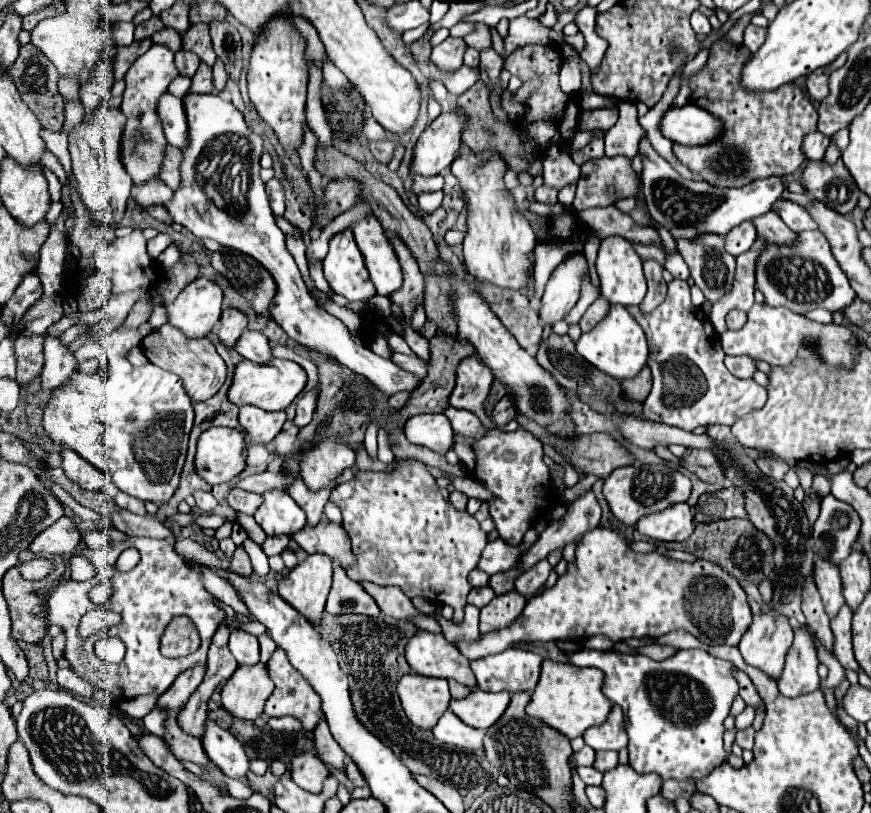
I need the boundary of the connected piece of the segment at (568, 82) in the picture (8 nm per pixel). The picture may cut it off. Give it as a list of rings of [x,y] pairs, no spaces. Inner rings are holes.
[[[578,56],[568,58],[568,64],[562,66],[560,70],[560,88],[566,94],[574,94],[576,90],[580,90],[580,70],[576,66]]]

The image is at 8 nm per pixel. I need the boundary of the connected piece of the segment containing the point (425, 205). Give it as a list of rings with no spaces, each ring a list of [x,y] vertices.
[[[442,191],[422,193],[418,196],[419,207],[426,213],[431,213],[440,207],[444,194]]]

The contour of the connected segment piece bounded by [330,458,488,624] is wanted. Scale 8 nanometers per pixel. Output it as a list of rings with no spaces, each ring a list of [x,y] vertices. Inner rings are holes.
[[[394,458],[398,470],[392,472],[358,472],[352,480],[338,484],[330,500],[342,510],[342,526],[350,534],[352,552],[356,562],[346,568],[348,576],[356,582],[374,582],[380,586],[398,586],[410,598],[422,596],[436,604],[454,608],[454,624],[462,624],[466,596],[472,590],[468,574],[478,566],[480,554],[488,544],[488,534],[480,528],[478,520],[468,512],[456,510],[444,492],[438,488],[434,476],[420,460]]]

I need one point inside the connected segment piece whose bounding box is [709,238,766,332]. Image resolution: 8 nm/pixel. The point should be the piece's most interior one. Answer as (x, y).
(741, 296)

